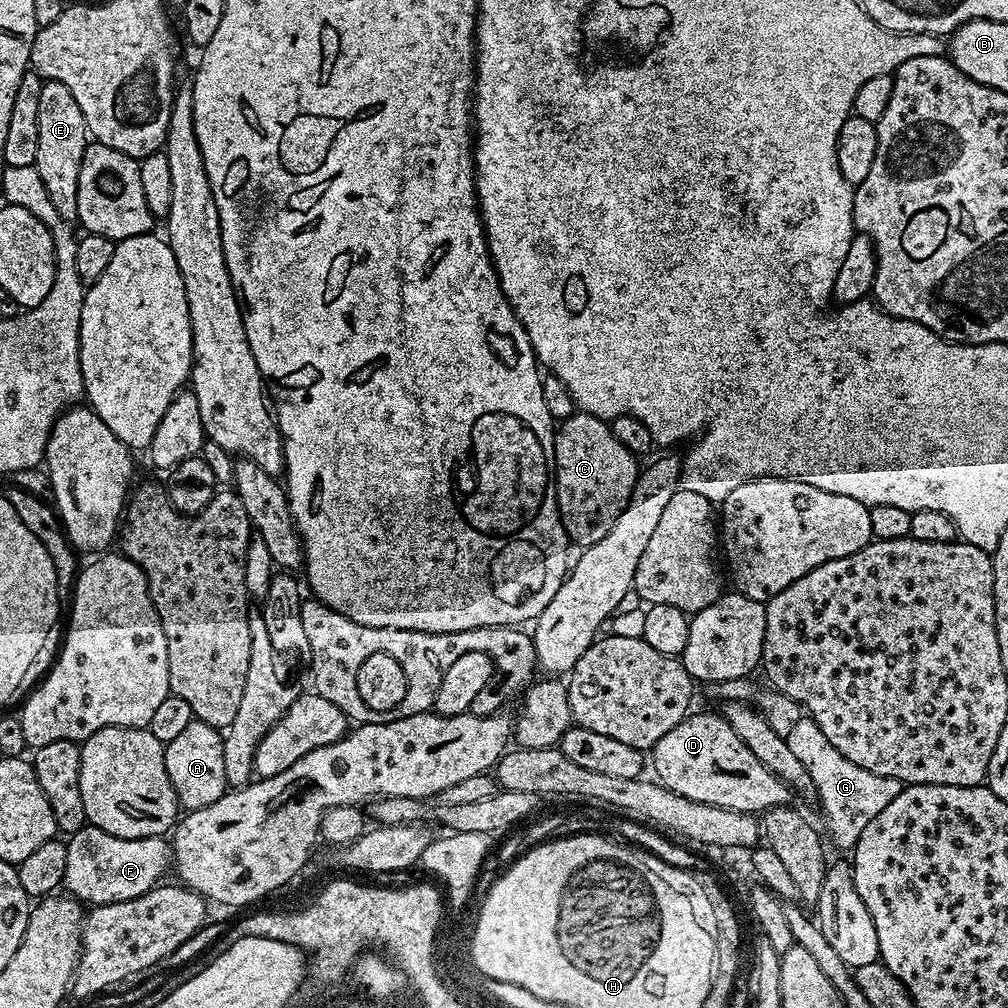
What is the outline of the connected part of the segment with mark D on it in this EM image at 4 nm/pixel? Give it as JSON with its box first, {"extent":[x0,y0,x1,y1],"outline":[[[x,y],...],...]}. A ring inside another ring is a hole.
{"extent":[650,712,790,814],"outline":[[[700,712],[685,716],[682,722],[678,722],[678,726],[674,726],[674,730],[670,730],[670,734],[662,734],[662,738],[658,738],[658,742],[650,749],[650,768],[656,771],[655,779],[663,784],[665,788],[670,789],[674,794],[678,794],[682,798],[690,798],[694,802],[702,802],[703,804],[713,804],[714,806],[722,806],[726,810],[738,810],[739,812],[751,812],[753,814],[763,814],[768,809],[787,805],[789,803],[788,795],[790,789],[788,785],[783,784],[774,774],[770,774],[770,770],[766,770],[766,766],[762,766],[762,762],[758,762],[758,758],[754,758],[754,754],[750,750],[750,746],[746,746],[746,742],[742,742],[742,738],[738,738],[738,734],[734,734],[734,730],[726,721],[723,715],[712,712]]]}

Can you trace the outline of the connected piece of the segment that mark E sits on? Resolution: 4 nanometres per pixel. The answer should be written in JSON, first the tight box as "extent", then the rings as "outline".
{"extent":[35,80,90,222],"outline":[[[44,80],[42,94],[38,98],[38,158],[35,168],[54,210],[65,222],[76,220],[78,214],[78,174],[82,170],[82,158],[90,143],[90,133],[82,106],[74,99],[74,94],[62,86],[62,82]]]}

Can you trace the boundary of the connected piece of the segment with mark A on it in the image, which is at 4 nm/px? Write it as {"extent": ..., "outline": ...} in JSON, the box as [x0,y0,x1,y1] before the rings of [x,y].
{"extent":[164,719,230,812],"outline":[[[192,719],[190,726],[174,738],[174,742],[164,745],[164,761],[166,774],[176,791],[176,801],[181,809],[193,812],[202,806],[210,806],[210,802],[218,802],[230,785],[226,778],[226,761],[222,758],[224,737],[206,722]]]}

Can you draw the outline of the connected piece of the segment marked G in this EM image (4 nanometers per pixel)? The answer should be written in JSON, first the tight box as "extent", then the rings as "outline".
{"extent":[785,716,904,852],"outline":[[[809,716],[798,720],[785,740],[790,751],[801,760],[802,766],[810,774],[813,791],[820,800],[825,816],[824,824],[829,833],[825,830],[827,841],[845,852],[851,851],[870,820],[876,818],[901,793],[904,785],[896,778],[874,774],[843,757]]]}

